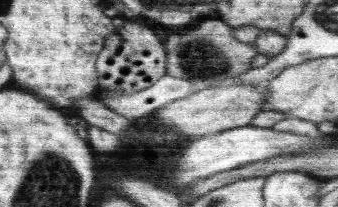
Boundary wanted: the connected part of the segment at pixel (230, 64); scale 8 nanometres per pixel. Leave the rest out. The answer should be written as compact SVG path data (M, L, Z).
M205 21L197 25L187 25L187 31L175 31L163 40L166 47L166 73L176 78L197 82L231 84L231 79L251 68L251 60L257 56L254 45L240 43L234 39L233 28L225 21Z

